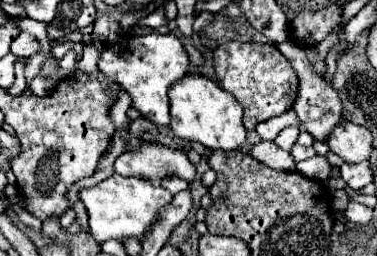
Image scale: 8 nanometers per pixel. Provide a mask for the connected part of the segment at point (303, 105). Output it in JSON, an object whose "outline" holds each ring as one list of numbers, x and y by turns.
{"outline":[[283,41,283,43,277,43,277,49,289,59,291,67,297,71,299,75,299,93,297,93,297,99,295,99,295,113,297,117,301,119,301,125,305,131,309,131,315,139,319,141,327,141,329,133,333,131,333,127,339,123,341,119,341,99,337,95,337,91,333,89,333,85,329,81,325,81,323,77,315,75,313,73,313,67,305,55,305,49,297,47,295,43,291,41]]}

